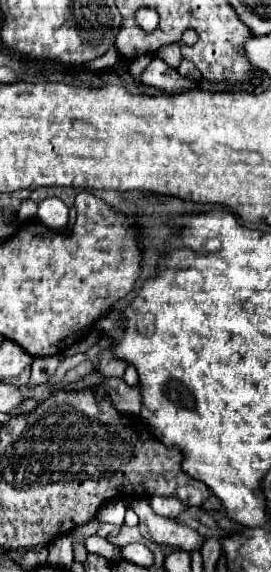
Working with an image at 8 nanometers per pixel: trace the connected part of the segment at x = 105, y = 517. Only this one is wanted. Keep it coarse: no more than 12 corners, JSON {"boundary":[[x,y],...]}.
{"boundary":[[109,501],[97,513],[103,523],[123,525],[125,505]]}

